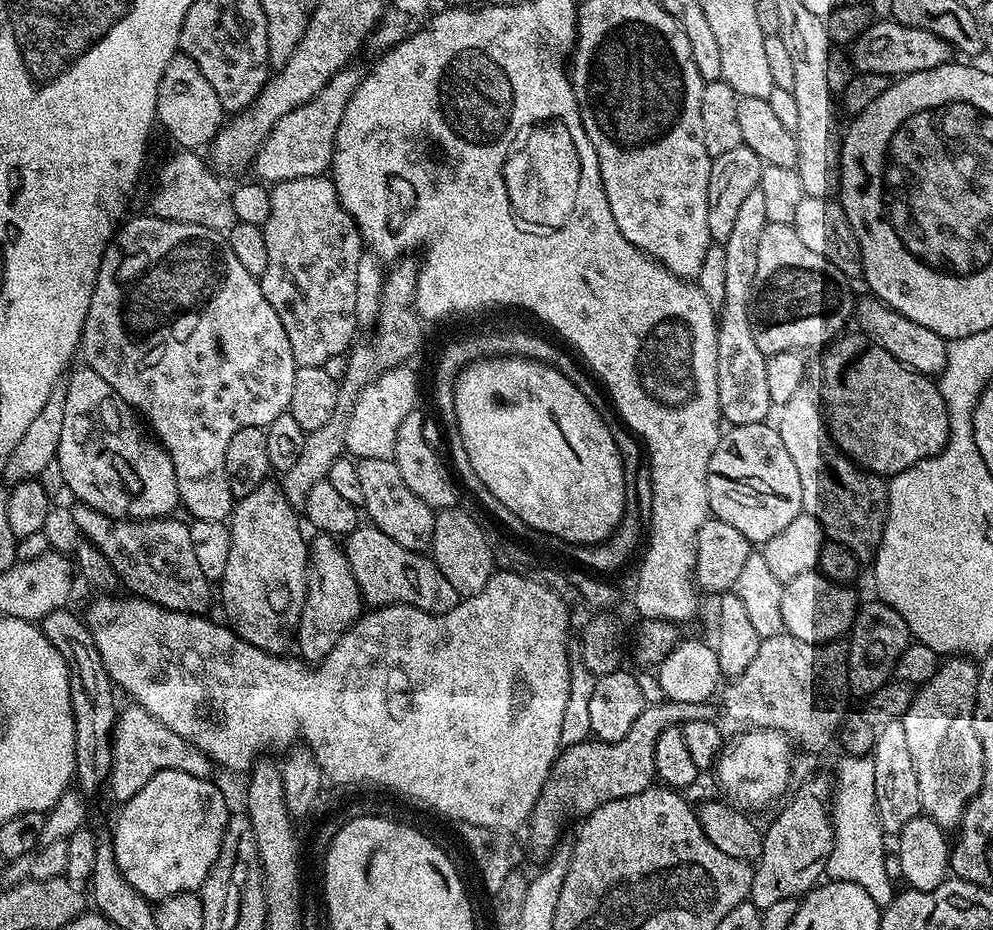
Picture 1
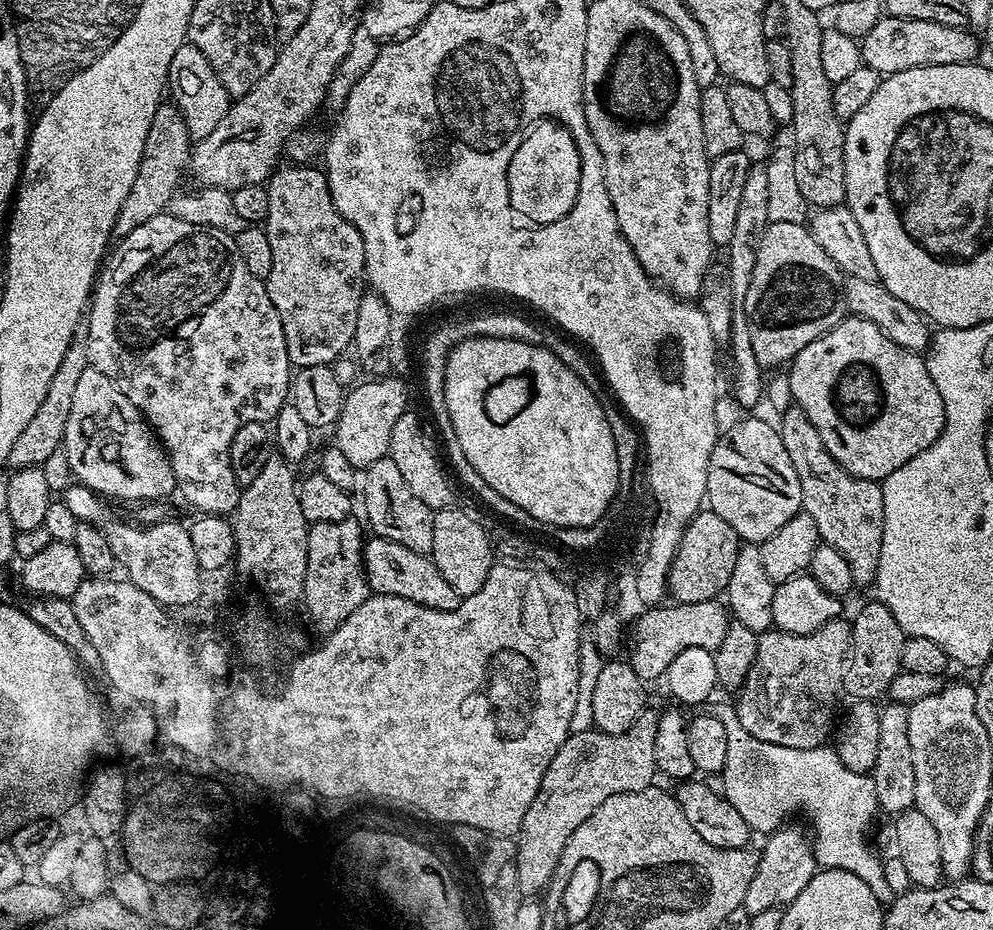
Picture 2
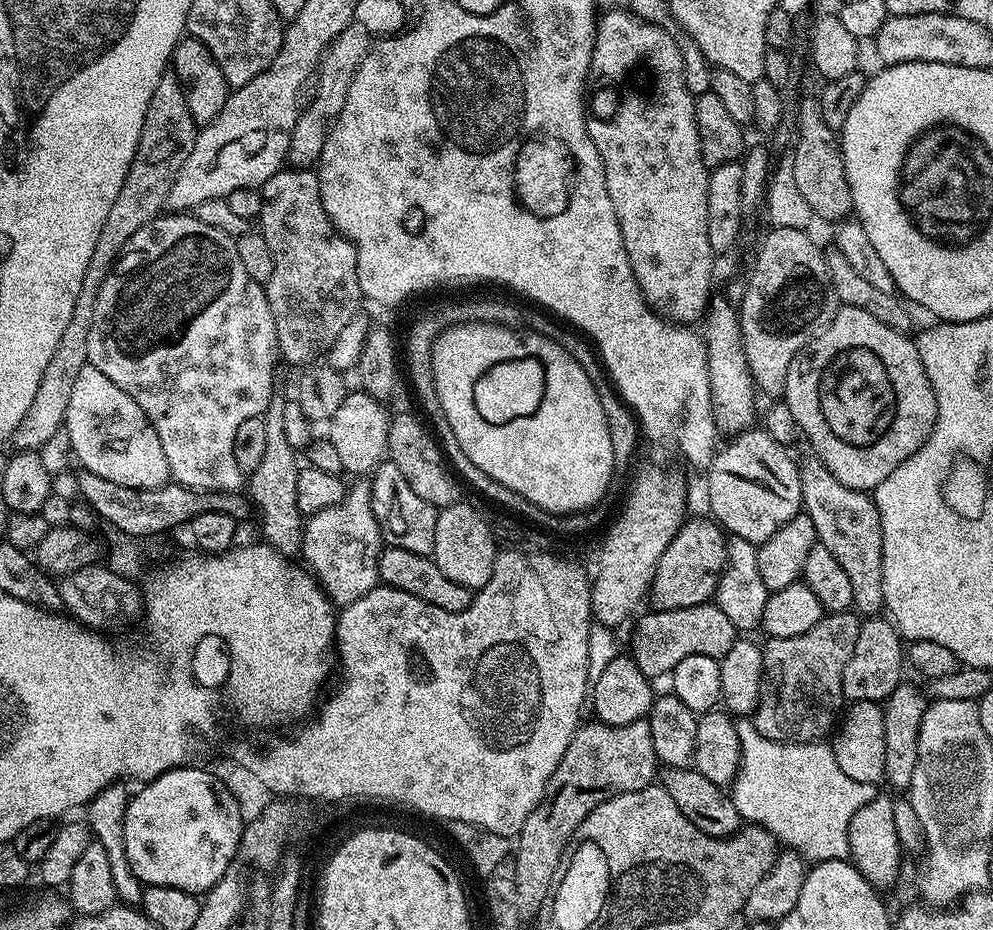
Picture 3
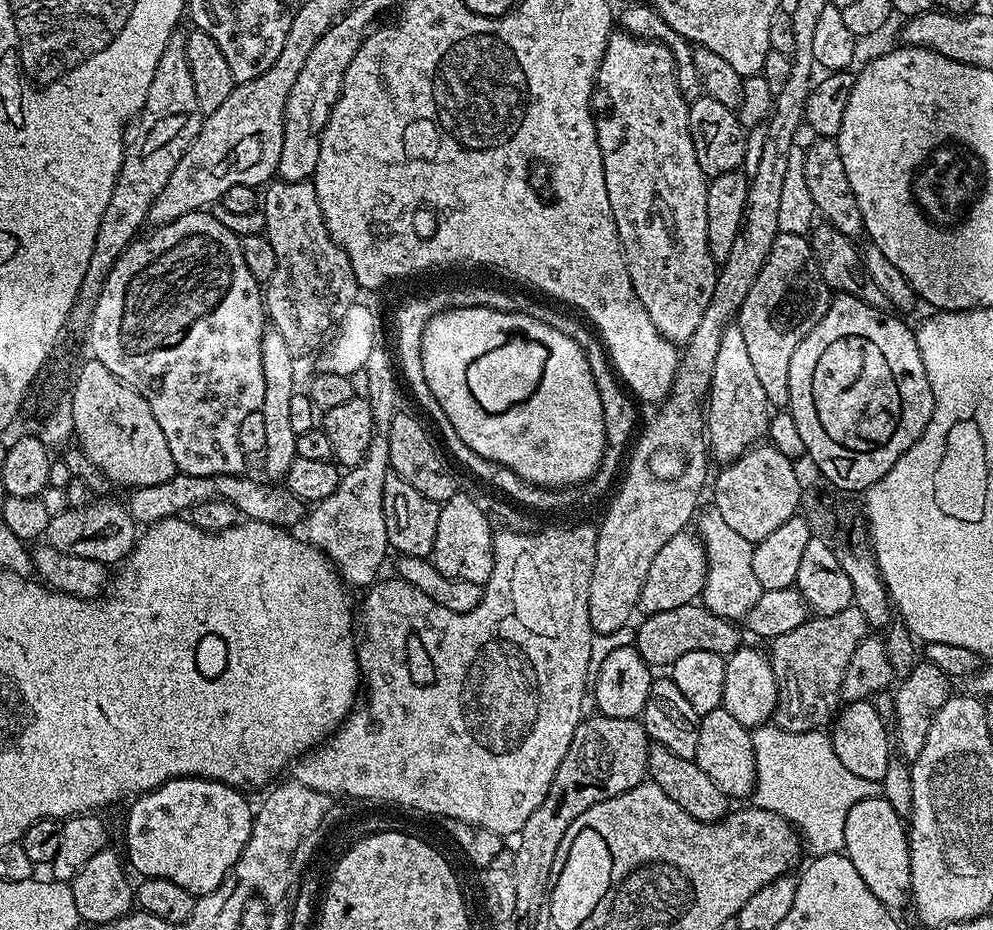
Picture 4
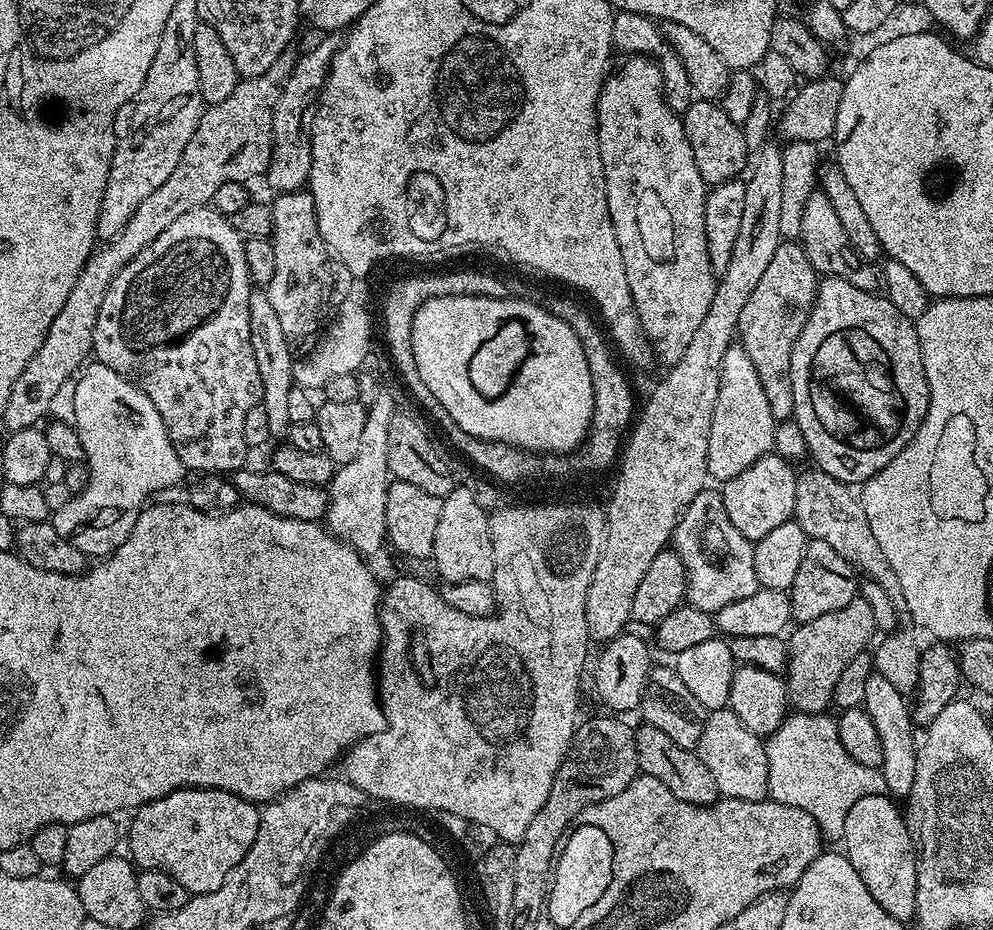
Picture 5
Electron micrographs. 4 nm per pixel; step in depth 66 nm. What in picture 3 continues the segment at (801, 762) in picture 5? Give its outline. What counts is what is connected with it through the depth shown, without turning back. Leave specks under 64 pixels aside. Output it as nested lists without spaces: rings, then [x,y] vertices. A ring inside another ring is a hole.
[[[748,718],[736,720],[740,743],[740,767],[730,785],[730,795],[741,821],[758,824],[772,833],[781,845],[796,851],[805,861],[821,864],[831,860],[848,860],[851,848],[848,841],[850,818],[878,794],[875,784],[856,782],[835,762],[831,747],[824,742],[794,744],[771,740],[758,734],[755,723]]]

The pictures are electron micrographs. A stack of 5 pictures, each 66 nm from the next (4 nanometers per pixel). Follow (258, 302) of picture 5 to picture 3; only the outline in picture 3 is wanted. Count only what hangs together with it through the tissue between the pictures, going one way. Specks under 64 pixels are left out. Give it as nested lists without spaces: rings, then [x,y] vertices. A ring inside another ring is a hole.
[[[273,395],[267,412],[264,413],[266,422],[266,451],[258,470],[250,473],[246,480],[246,495],[254,507],[254,512],[260,515],[260,532],[265,541],[278,552],[294,554],[300,552],[302,539],[302,517],[298,510],[298,474],[301,465],[296,464],[298,450],[290,446],[286,438],[286,418],[284,417],[285,397]]]

